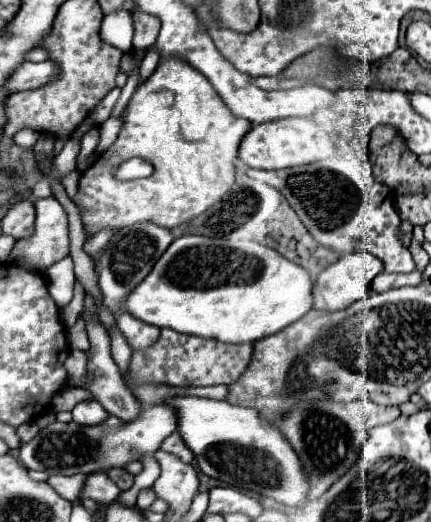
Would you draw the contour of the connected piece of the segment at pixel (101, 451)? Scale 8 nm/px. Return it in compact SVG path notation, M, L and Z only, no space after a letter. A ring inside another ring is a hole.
M154 405L140 411L138 419L122 421L110 415L100 425L84 427L74 421L62 423L54 421L40 429L40 433L20 447L20 461L28 469L46 471L48 475L76 475L76 473L96 473L110 467L126 467L132 461L138 461L142 455L154 453L160 449L162 441L172 435L178 427L178 417L174 407Z

